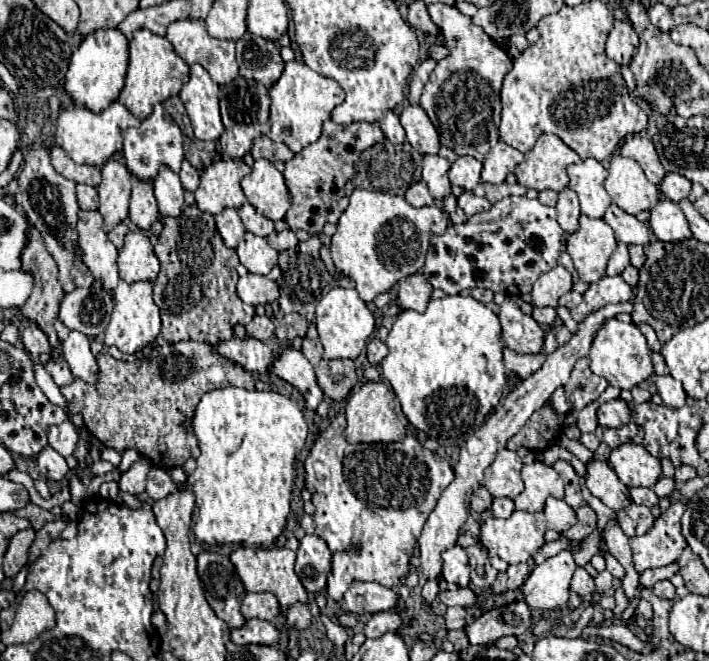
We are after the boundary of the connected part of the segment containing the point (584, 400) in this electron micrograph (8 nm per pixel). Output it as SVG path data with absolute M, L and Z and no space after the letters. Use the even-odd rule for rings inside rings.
M581 358L577 360L571 378L565 386L565 396L567 400L573 404L575 410L585 408L587 404L595 402L599 398L599 394L607 388L607 380L601 376L595 376L589 368L589 360Z

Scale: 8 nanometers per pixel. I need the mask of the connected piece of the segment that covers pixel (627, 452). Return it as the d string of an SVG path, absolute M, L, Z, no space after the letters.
M621 444L611 450L609 464L625 486L653 486L661 478L661 464L641 444Z

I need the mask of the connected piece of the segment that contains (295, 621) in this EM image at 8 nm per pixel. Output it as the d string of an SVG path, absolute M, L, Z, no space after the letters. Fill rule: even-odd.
M297 602L297 604L293 604L293 606L287 608L285 618L287 618L287 624L289 624L289 626L293 626L293 628L297 628L297 630L303 630L303 628L309 626L311 612L309 612L307 604Z

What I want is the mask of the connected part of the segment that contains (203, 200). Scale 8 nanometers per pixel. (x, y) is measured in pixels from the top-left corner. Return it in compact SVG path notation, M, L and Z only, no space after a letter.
M219 160L207 166L201 174L199 188L195 190L195 202L203 212L217 214L223 208L239 208L245 202L245 194L239 186L241 178L251 168L243 160Z

